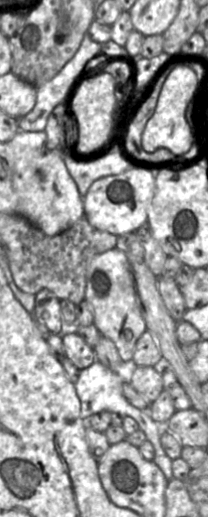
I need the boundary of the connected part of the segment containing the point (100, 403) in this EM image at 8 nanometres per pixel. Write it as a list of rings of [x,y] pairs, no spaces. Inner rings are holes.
[[[96,361],[89,367],[80,370],[78,380],[75,383],[75,389],[81,403],[81,417],[83,419],[88,419],[96,413],[108,411],[135,419],[140,430],[145,433],[147,441],[150,441],[154,447],[155,455],[153,462],[160,468],[165,478],[170,481],[173,479],[172,460],[167,456],[160,442],[162,426],[151,418],[148,411],[142,411],[135,408],[123,395],[123,384],[130,381],[130,377],[136,367],[137,366],[133,361],[123,361],[120,365],[119,372],[115,373],[100,362]]]

